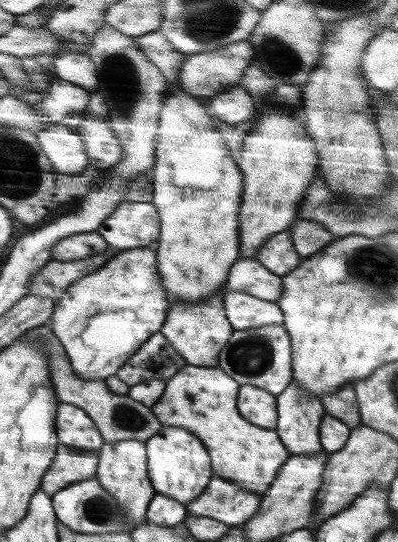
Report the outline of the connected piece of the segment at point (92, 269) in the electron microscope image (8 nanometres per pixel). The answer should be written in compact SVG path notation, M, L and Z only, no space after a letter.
M111 246L111 249L107 249L107 253L89 259L79 259L79 261L53 259L31 280L29 295L43 295L59 301L75 281L98 272L109 263L109 260L113 260L111 257L115 258L119 253L121 253L119 249Z

